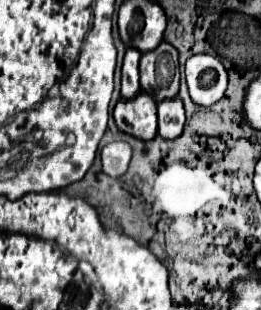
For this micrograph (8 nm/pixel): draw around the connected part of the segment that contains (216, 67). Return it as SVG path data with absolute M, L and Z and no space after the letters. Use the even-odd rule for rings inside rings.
M192 55L186 61L186 85L196 105L210 107L224 97L228 73L216 55Z

